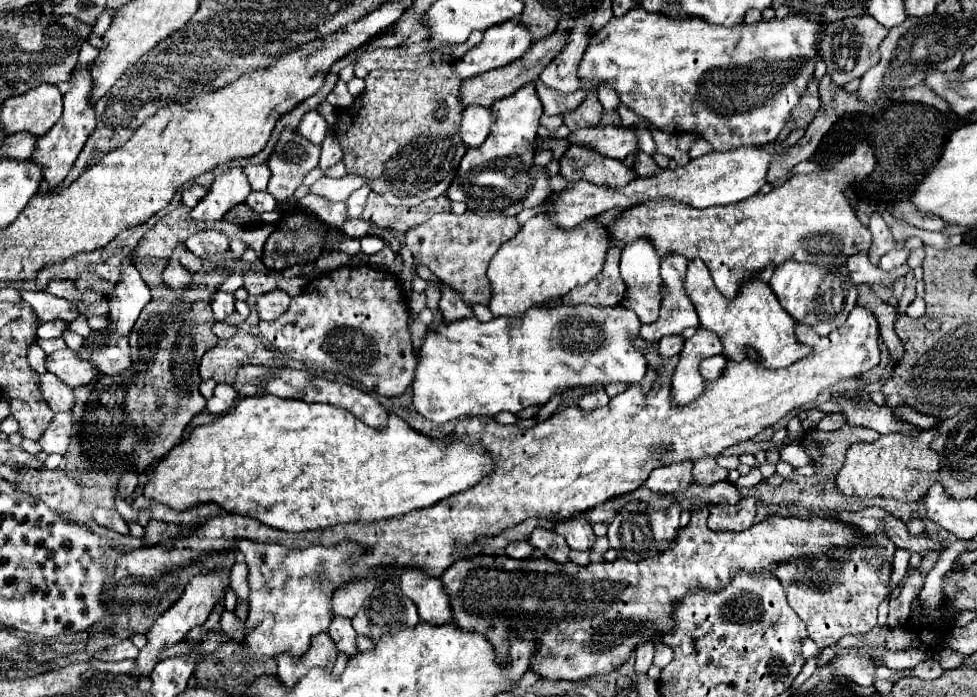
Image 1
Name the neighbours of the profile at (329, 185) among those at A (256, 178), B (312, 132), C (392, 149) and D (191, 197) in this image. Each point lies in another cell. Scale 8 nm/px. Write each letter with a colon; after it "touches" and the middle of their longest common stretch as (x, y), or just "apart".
A: apart
B: apart
C: touches (358, 175)
D: apart

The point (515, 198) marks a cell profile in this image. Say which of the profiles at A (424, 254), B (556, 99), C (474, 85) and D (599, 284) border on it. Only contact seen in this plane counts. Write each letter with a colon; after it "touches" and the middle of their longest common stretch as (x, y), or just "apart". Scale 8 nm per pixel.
A: touches (491, 213)
B: touches (539, 99)
C: touches (514, 92)
D: apart

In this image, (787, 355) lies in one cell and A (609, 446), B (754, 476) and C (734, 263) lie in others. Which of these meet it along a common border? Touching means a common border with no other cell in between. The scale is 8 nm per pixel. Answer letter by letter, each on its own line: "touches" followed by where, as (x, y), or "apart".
A: touches (792, 362)
B: apart
C: touches (715, 283)

